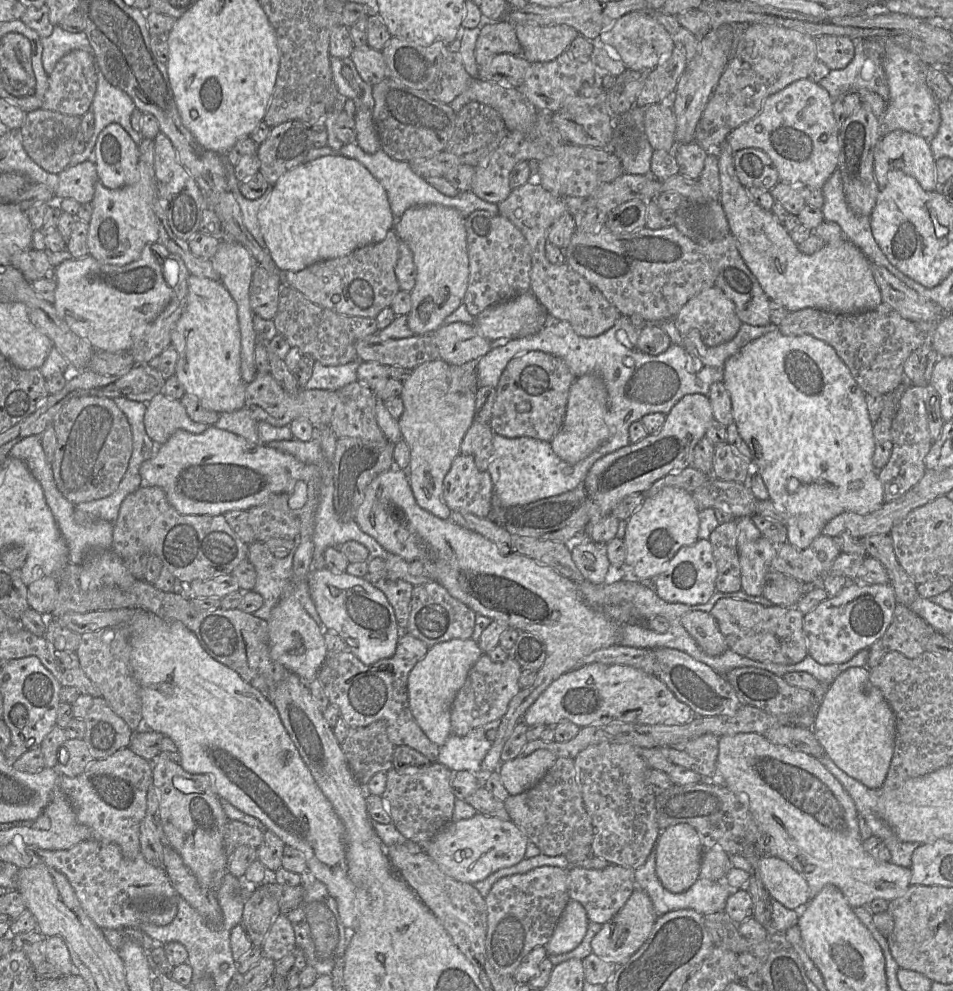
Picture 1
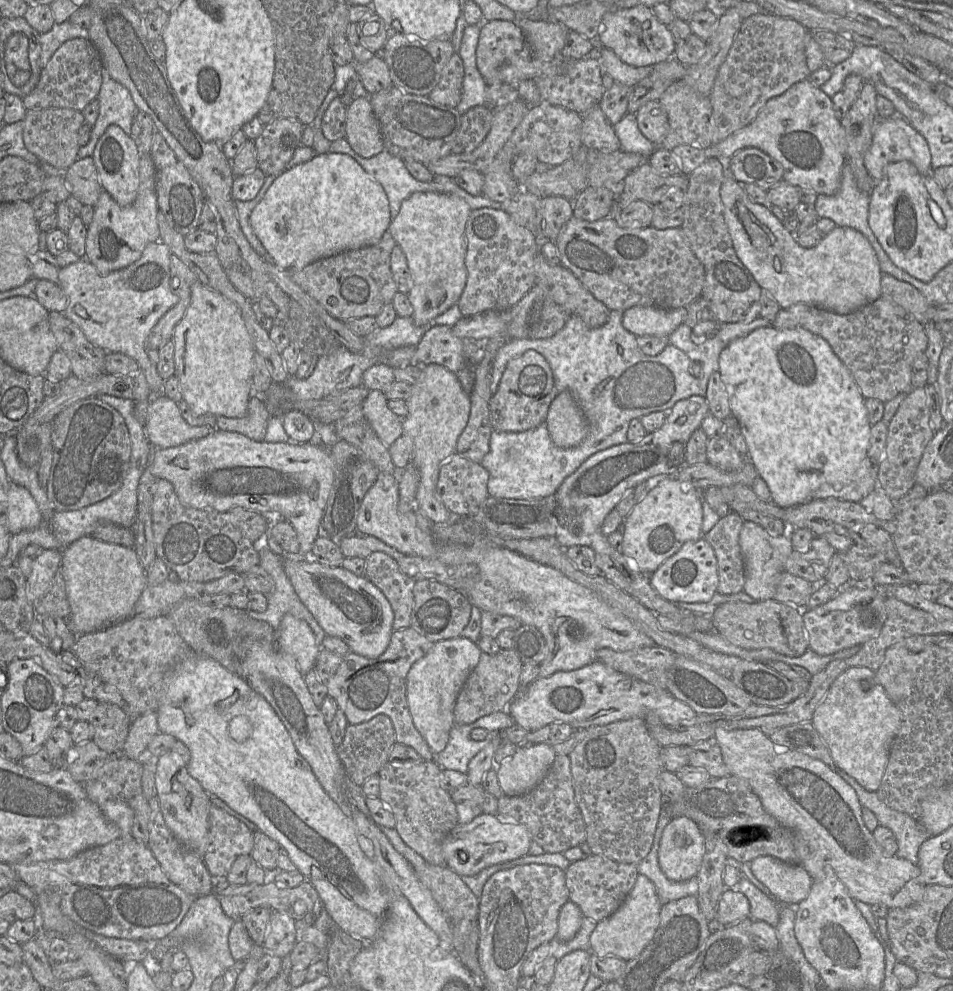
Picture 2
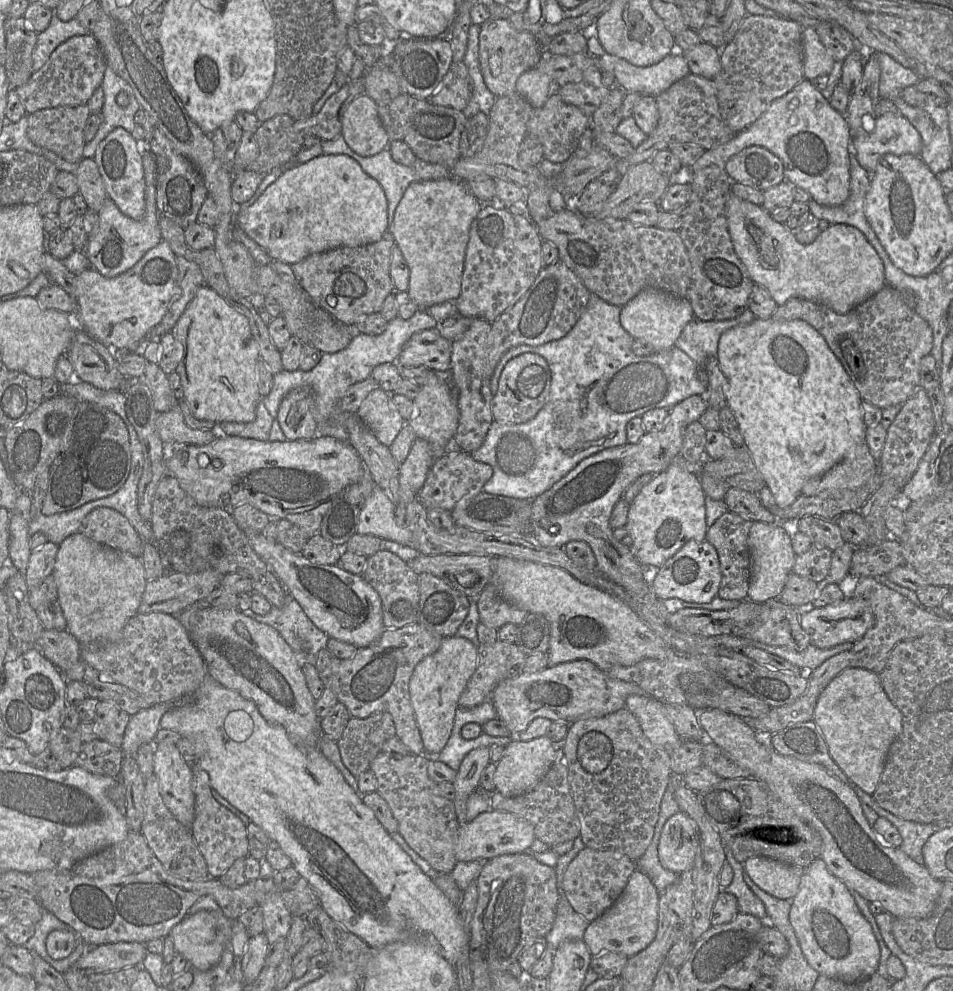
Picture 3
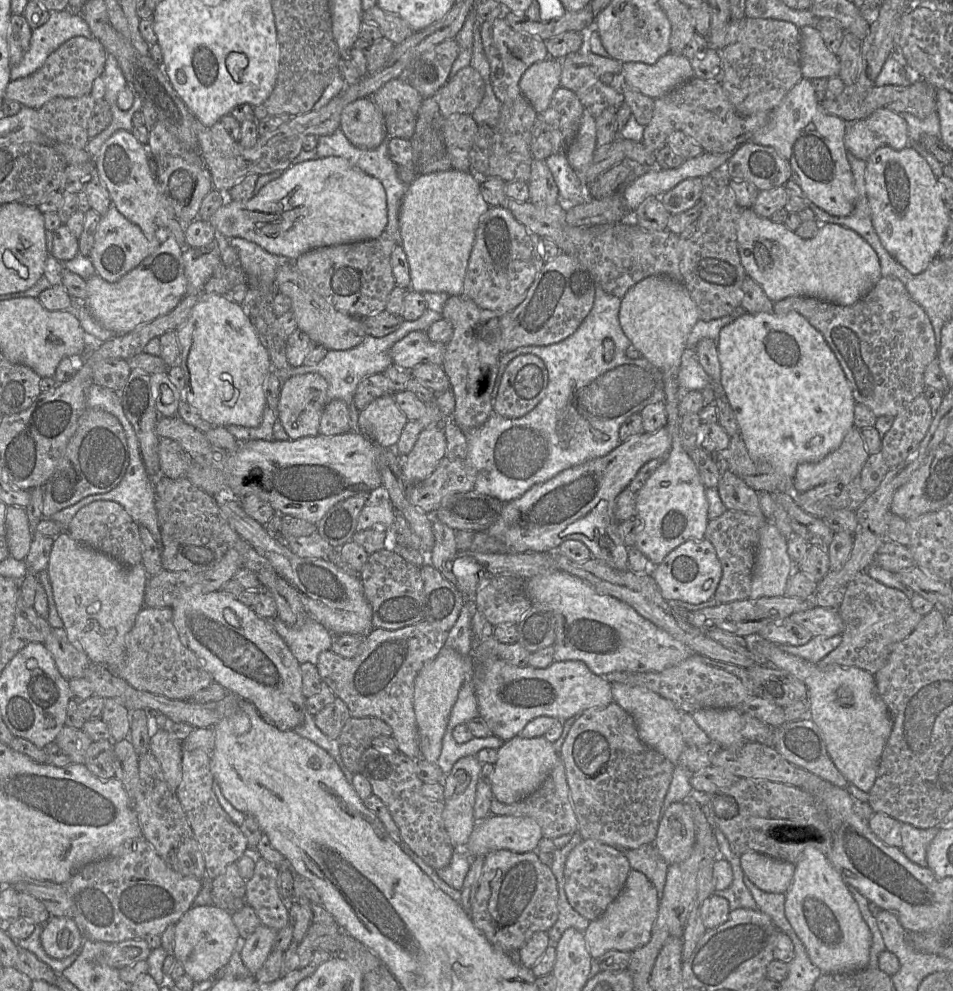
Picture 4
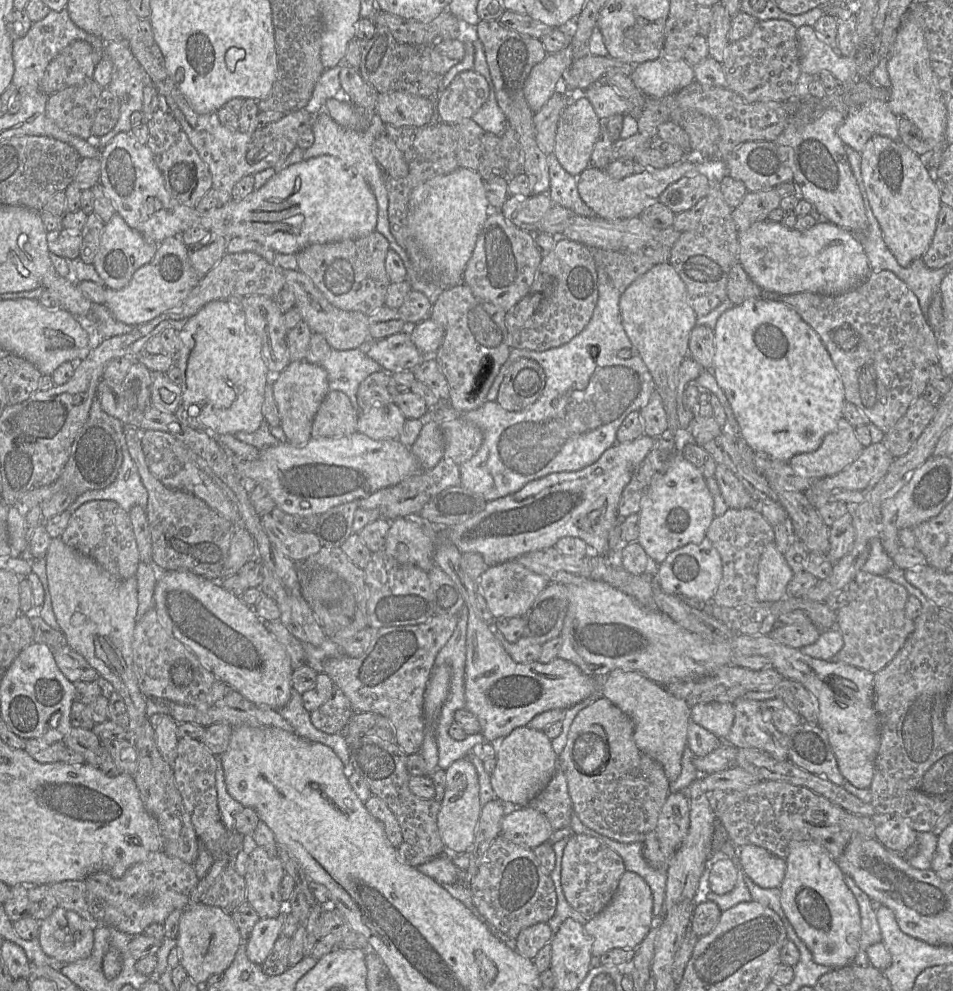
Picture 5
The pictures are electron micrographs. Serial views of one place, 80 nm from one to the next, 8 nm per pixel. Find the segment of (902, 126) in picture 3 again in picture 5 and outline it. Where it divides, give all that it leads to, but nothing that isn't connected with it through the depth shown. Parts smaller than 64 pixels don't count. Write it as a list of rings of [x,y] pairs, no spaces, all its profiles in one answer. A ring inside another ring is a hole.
[[[873,100],[850,111],[837,132],[845,145],[861,153],[874,135],[900,140],[897,119],[887,101]]]

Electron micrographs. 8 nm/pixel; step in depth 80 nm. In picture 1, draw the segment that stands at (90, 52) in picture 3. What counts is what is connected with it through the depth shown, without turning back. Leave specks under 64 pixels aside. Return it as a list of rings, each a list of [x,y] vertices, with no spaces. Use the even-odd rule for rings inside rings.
[[[73,50],[64,55],[48,75],[42,109],[82,117],[90,110],[97,88],[96,60],[92,53]]]

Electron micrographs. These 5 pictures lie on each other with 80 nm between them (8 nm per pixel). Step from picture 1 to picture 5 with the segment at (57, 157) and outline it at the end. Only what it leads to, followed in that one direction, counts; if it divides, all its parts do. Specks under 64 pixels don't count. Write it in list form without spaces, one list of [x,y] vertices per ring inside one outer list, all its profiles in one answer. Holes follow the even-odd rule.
[[[93,78],[50,95],[46,115],[61,130],[82,139],[91,137],[91,128],[103,87]]]

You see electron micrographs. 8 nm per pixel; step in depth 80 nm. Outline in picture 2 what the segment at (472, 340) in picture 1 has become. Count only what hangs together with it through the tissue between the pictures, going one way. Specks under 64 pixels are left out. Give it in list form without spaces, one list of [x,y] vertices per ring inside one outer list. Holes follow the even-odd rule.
[[[433,325],[416,346],[413,357],[415,366],[439,364],[450,372],[457,373],[470,364],[464,354],[464,341],[456,337],[452,328]]]

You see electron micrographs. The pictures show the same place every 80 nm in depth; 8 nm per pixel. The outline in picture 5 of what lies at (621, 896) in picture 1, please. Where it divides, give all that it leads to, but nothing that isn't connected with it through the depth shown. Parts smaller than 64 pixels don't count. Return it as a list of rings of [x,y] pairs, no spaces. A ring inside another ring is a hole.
[[[573,834],[562,857],[561,885],[564,896],[571,907],[589,920],[610,903],[625,871],[621,856],[607,845],[585,834]]]

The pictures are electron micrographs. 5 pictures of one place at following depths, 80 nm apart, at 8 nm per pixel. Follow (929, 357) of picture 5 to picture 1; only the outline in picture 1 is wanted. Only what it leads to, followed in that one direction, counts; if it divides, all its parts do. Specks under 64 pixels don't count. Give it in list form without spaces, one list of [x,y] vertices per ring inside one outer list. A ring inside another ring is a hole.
[[[884,302],[874,310],[854,314],[815,308],[789,312],[778,331],[785,336],[811,335],[832,346],[862,391],[873,396],[891,393],[904,382],[904,363],[925,340],[925,333]]]

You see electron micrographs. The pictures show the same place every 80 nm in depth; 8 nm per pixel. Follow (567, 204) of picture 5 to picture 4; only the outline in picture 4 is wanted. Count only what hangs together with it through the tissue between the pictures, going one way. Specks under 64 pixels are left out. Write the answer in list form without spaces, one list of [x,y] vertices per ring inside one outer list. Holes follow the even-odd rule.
[[[564,153],[551,154],[545,162],[558,188],[560,198],[570,201],[574,206],[589,201],[588,188],[584,187],[577,173],[570,167]]]

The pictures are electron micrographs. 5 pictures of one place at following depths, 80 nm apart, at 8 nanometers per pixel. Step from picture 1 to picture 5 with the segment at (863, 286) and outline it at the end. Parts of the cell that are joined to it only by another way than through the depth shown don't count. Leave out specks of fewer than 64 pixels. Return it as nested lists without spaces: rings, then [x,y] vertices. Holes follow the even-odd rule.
[[[770,220],[756,222],[739,235],[739,262],[750,279],[762,290],[782,295],[802,292],[841,294],[860,285],[872,273],[868,257],[858,237],[830,222],[816,223],[805,231],[788,229],[781,223]]]

